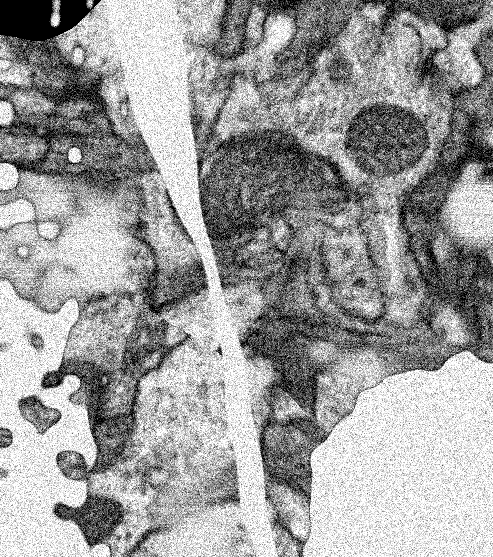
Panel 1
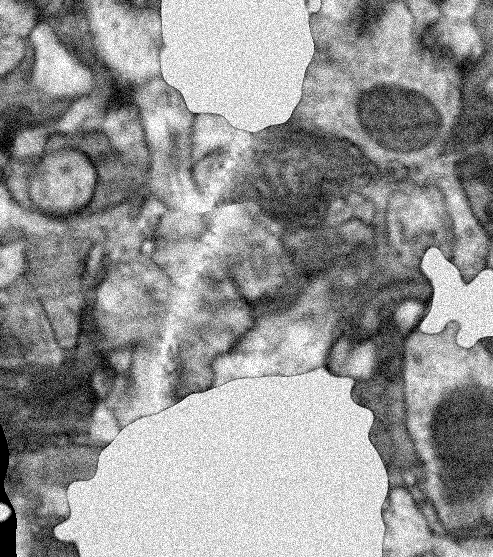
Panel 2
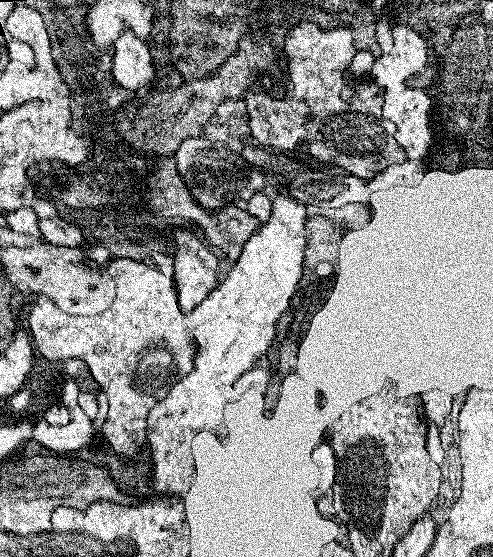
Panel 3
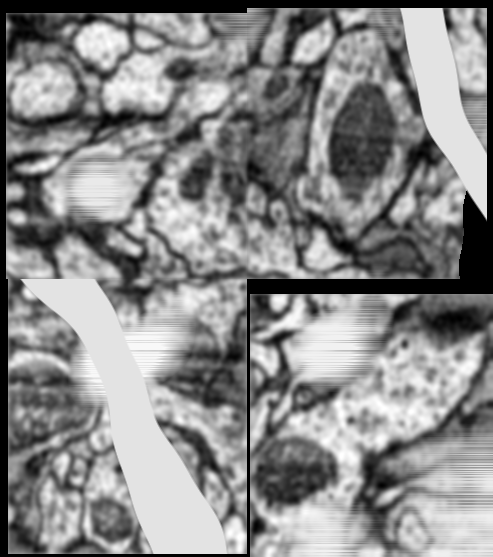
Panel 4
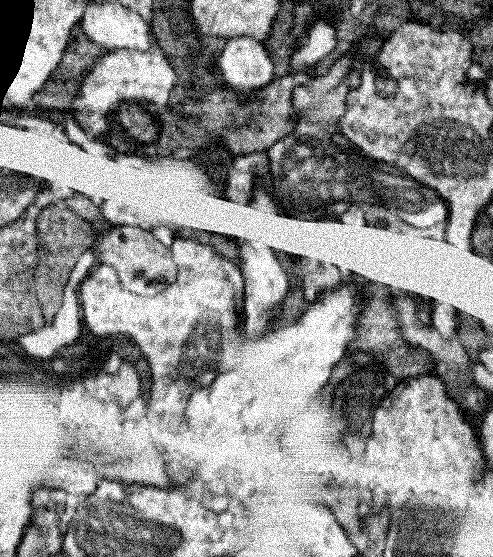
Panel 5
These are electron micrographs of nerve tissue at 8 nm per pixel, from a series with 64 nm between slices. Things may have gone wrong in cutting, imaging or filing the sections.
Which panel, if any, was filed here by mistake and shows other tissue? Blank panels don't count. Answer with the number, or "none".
none

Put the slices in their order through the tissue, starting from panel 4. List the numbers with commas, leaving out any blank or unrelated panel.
4, 2, 1, 5, 3

